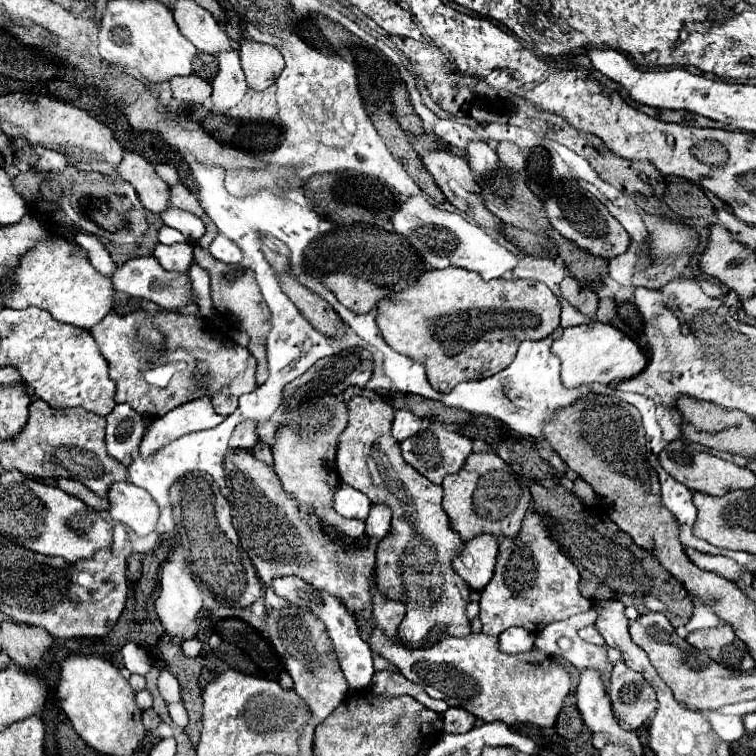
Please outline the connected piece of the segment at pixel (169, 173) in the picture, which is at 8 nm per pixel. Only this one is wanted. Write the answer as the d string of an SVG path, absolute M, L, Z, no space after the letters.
M155 165L155 171L159 177L163 177L167 183L179 183L179 177L177 177L177 171L171 167L171 165Z

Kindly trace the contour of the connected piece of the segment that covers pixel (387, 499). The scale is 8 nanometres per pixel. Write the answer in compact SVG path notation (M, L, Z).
M353 385L343 391L343 399L349 407L349 425L339 437L335 463L343 483L365 493L371 503L387 505L393 513L389 539L381 539L377 547L377 579L381 579L381 587L385 587L389 595L397 595L397 599L405 599L405 607L409 607L409 615L405 615L405 619L401 621L401 639L405 639L405 643L417 643L417 639L425 639L433 623L445 623L449 627L447 635L469 635L471 625L465 617L465 607L469 603L471 589L451 567L451 559L457 551L461 551L463 539L455 529L451 529L449 517L441 507L441 499L443 499L441 485L431 483L427 477L415 471L401 457L399 441L393 439L391 435L393 407L389 403L385 403L375 391L353 387Z

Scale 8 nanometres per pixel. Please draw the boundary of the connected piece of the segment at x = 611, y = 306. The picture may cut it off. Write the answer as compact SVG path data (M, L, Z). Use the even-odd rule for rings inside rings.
M601 299L599 309L597 309L597 321L611 321L615 317L617 311L617 303L613 299Z

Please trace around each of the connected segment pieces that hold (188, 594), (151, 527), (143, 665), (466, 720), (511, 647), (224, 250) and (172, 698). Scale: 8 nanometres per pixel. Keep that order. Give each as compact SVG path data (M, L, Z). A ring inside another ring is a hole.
M169 561L163 567L161 593L159 593L159 599L155 603L155 609L157 609L159 621L163 625L163 631L171 637L183 637L183 639L195 637L197 623L193 623L193 621L195 621L195 615L201 611L201 607L203 607L203 599L201 599L201 593L197 589L191 573L183 567L181 561Z
M121 481L115 483L113 489L109 489L107 499L111 503L109 515L117 523L129 525L137 535L149 535L155 531L159 507L145 489Z
M125 643L123 649L121 649L121 657L123 657L123 663L125 667L131 671L131 673L137 673L137 675L147 675L147 671L151 669L151 659L149 655L135 643Z
M449 707L443 713L443 731L445 733L467 733L473 729L475 717L471 713L467 713L465 709L457 709L457 707Z
M513 627L513 629L507 629L499 635L499 647L501 647L501 651L505 651L509 655L523 653L523 651L529 651L533 647L533 639L531 639L531 633L527 629Z
M217 235L215 241L211 243L209 247L211 255L223 263L241 263L243 259L243 253L241 249L237 247L237 243L233 243L231 239L227 239L225 235Z
M165 669L159 675L159 693L167 703L179 703L181 701L181 687L179 687L177 679Z

